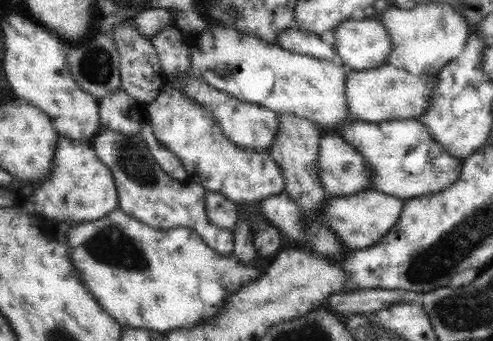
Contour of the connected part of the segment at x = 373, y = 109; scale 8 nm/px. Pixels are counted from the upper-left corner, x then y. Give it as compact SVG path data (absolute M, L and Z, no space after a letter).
M389 63L364 71L346 70L345 93L353 121L380 122L421 117L429 107L436 78L413 75Z

